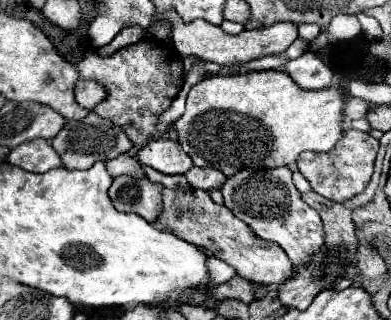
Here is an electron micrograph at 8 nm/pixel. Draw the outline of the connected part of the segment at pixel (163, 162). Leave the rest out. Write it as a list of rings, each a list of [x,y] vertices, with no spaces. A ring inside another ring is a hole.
[[[161,138],[143,146],[137,152],[137,160],[163,174],[185,174],[193,166],[191,158],[183,152],[181,144],[169,138]]]

